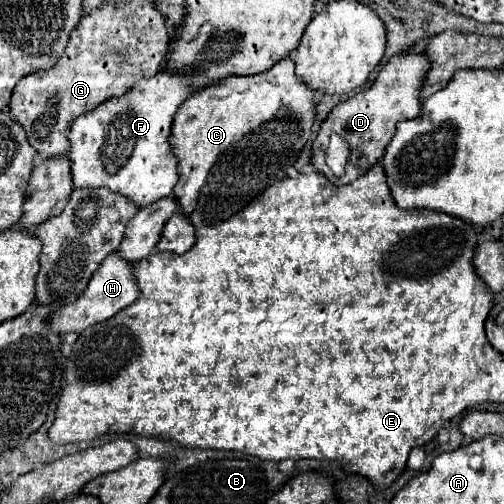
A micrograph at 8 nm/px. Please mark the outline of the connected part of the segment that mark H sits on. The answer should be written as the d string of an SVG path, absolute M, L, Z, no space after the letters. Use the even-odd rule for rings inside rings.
M113 252L107 256L107 260L103 260L103 264L95 272L95 276L89 280L87 288L81 292L81 296L75 302L71 302L69 306L55 308L51 312L51 316L47 316L47 324L53 332L59 332L59 334L83 332L85 328L89 328L93 324L109 320L119 310L133 304L137 300L137 296L139 296L139 288L135 284L135 276L133 276L133 264L125 262L123 258L119 258L119 254Z

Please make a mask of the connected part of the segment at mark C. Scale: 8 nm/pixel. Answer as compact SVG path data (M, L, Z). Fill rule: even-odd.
M283 58L267 72L255 76L231 76L215 86L195 92L179 106L171 126L171 148L179 162L179 180L173 188L173 198L195 228L229 220L267 186L287 178L285 170L295 164L301 148L311 136L315 102L319 98L321 92L313 92L295 76L293 60Z

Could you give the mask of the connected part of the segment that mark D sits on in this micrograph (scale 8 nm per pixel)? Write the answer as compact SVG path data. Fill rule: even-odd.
M423 52L397 54L379 70L371 88L367 88L367 90L351 96L349 100L337 104L329 112L329 116L323 120L323 124L317 132L317 138L313 140L313 146L311 146L313 168L317 172L325 174L327 180L331 180L333 184L341 186L341 184L349 184L349 182L357 180L371 166L375 166L383 158L387 142L391 140L391 136L395 136L395 124L399 120L411 120L419 114L419 110L421 110L419 90L423 86L423 76L427 70L429 70L429 60ZM331 134L345 138L349 144L349 158L345 164L345 174L341 178L333 176L333 172L325 164L325 148L329 144Z

